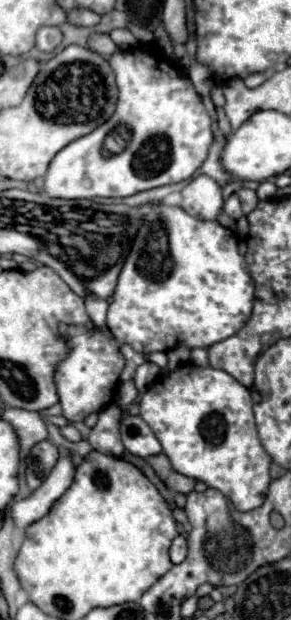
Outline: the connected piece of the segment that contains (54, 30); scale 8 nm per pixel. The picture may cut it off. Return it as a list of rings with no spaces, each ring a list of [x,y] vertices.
[[[43,26],[37,32],[37,48],[43,52],[53,52],[63,40],[63,32],[57,26]]]

